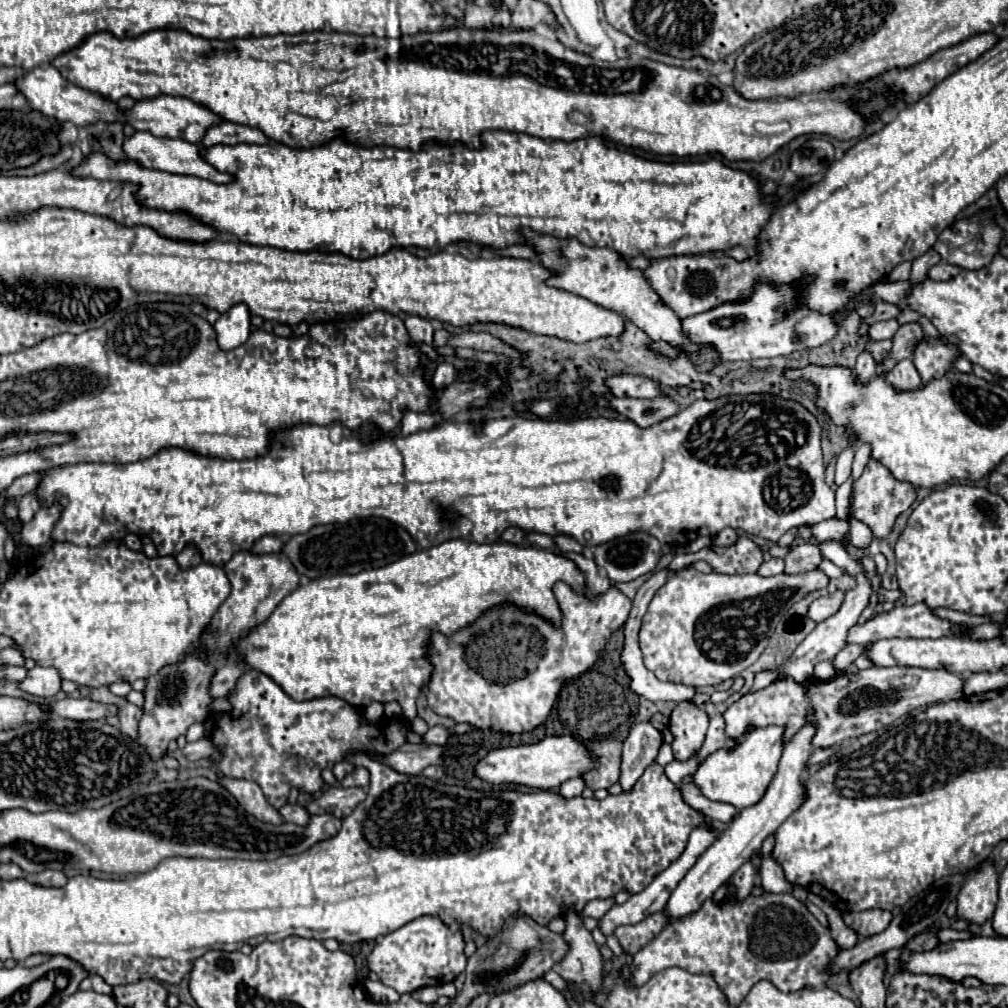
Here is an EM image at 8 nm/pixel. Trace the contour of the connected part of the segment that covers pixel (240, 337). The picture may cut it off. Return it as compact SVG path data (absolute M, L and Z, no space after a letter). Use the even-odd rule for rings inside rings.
M245 303L233 305L227 313L219 317L219 321L213 325L217 331L217 343L221 349L229 351L237 345L243 345L249 339L251 333L251 313Z

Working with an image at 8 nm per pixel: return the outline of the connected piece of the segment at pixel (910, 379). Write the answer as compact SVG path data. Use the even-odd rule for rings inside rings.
M911 359L899 361L891 371L885 373L885 379L899 391L911 391L911 389L923 387L923 381Z

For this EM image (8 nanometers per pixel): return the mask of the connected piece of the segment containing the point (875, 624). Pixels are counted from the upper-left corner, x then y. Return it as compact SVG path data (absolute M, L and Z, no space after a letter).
M901 605L889 613L881 613L877 617L867 619L865 623L855 623L853 627L849 627L847 643L865 645L865 643L871 643L877 639L887 639L887 637L917 637L917 639L931 637L931 639L935 639L935 637L943 637L943 635L955 635L955 629L957 629L957 625L931 615L931 609L927 605L911 605L911 607Z

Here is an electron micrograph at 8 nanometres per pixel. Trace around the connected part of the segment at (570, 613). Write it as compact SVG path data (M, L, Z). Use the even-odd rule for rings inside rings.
M557 583L555 595L563 611L561 629L551 629L549 621L533 613L525 613L511 605L501 605L485 611L473 625L457 631L451 637L435 633L429 645L429 657L433 663L427 693L429 707L439 715L453 717L455 723L471 723L479 729L503 733L523 733L541 725L559 695L561 683L585 673L597 661L597 651L603 649L611 633L627 621L631 609L631 599L627 599L617 587L611 587L601 597L585 597L573 593L569 585Z

